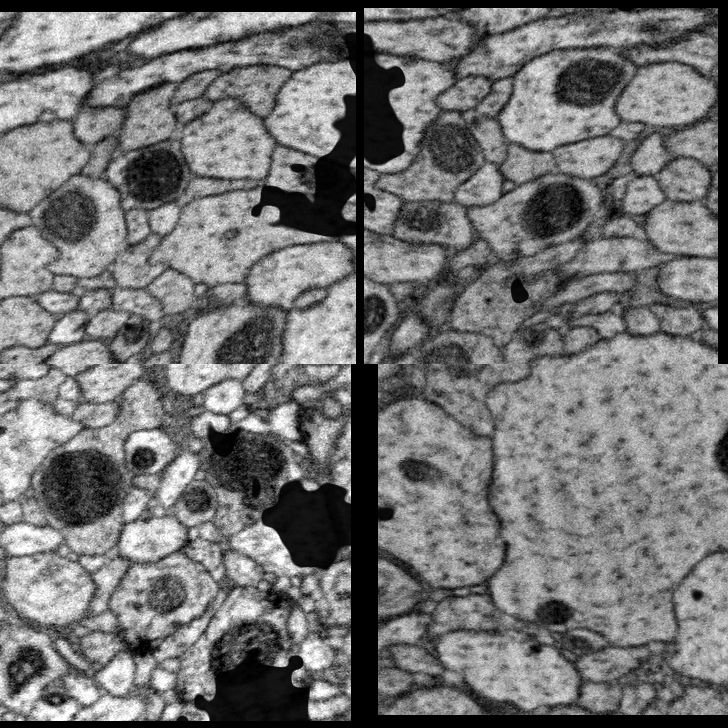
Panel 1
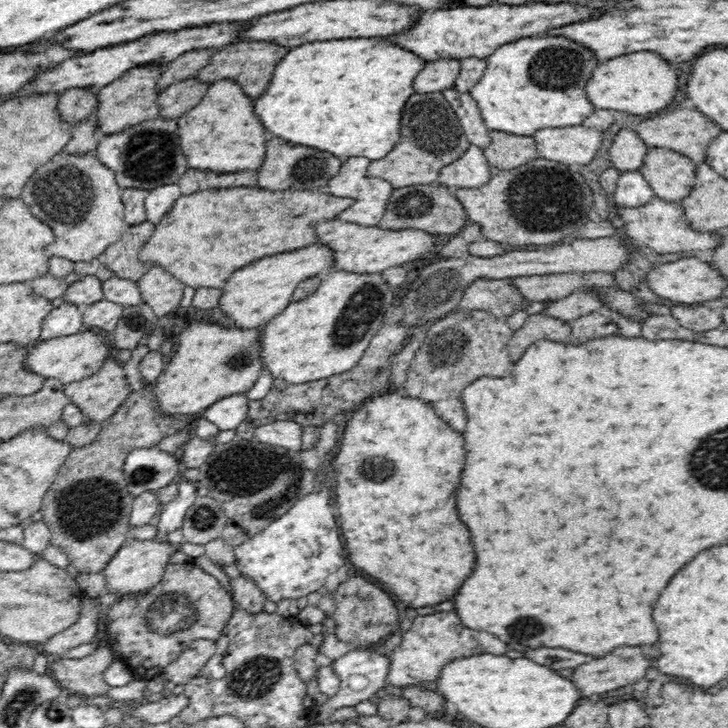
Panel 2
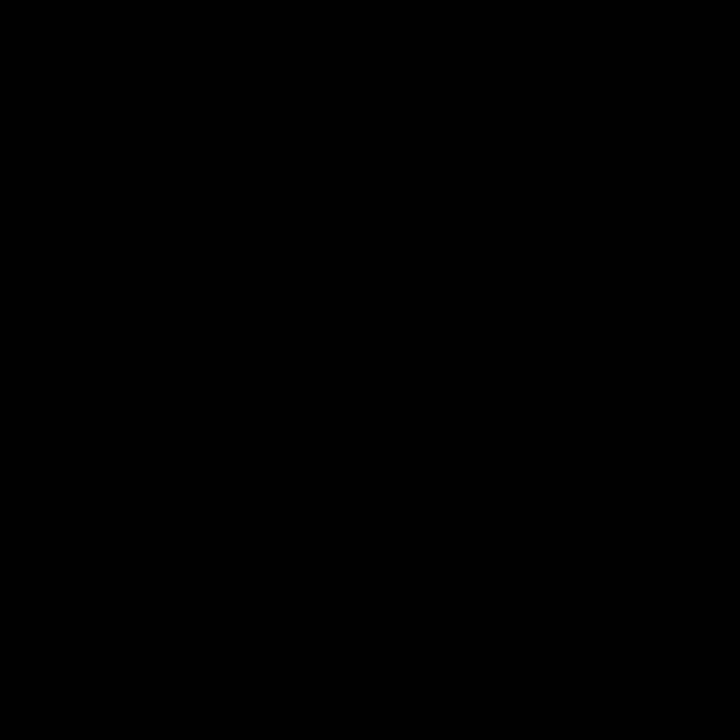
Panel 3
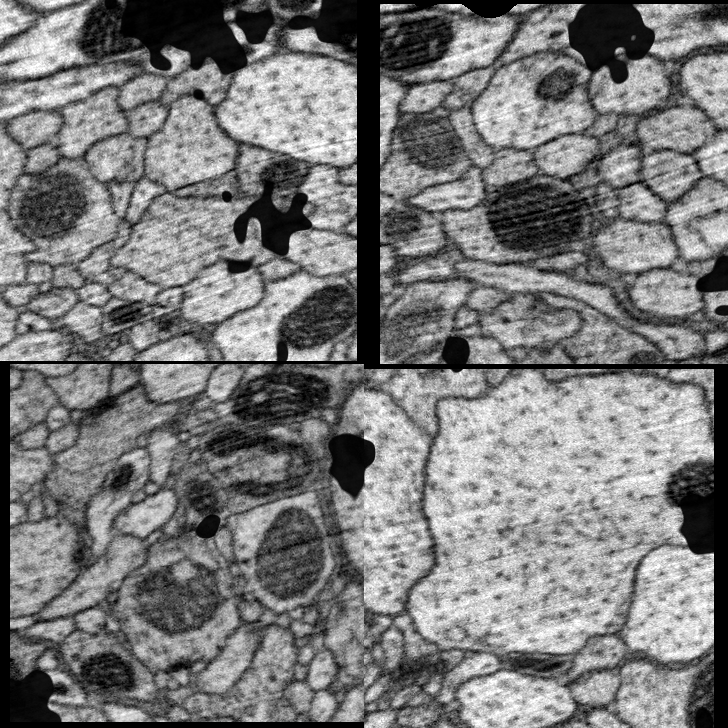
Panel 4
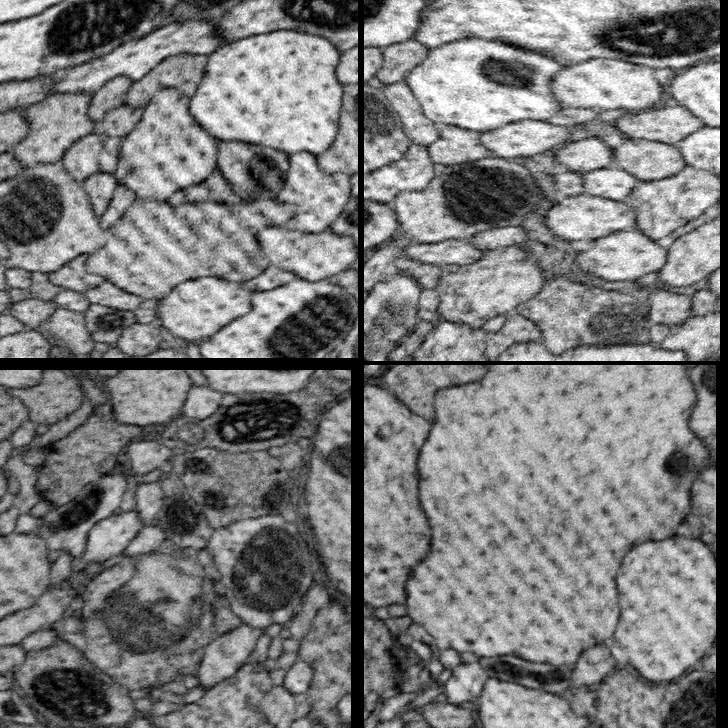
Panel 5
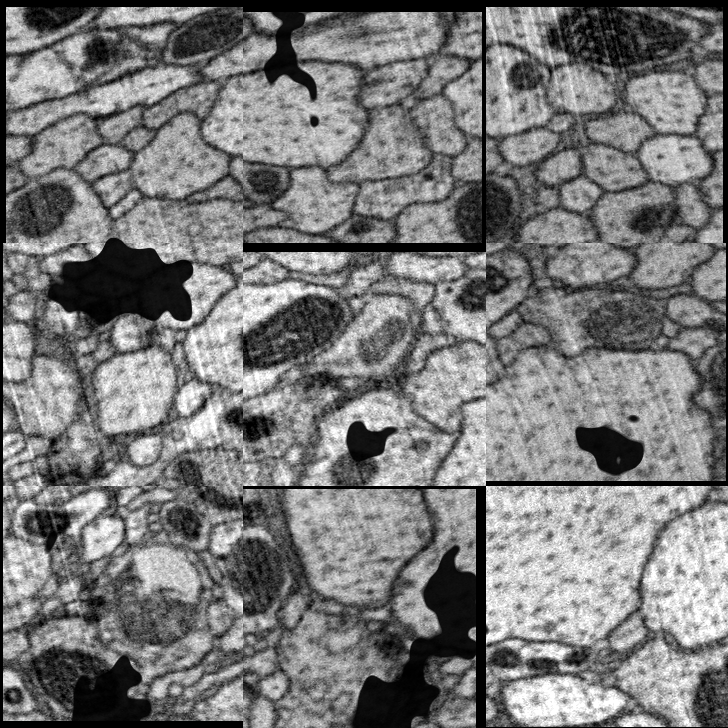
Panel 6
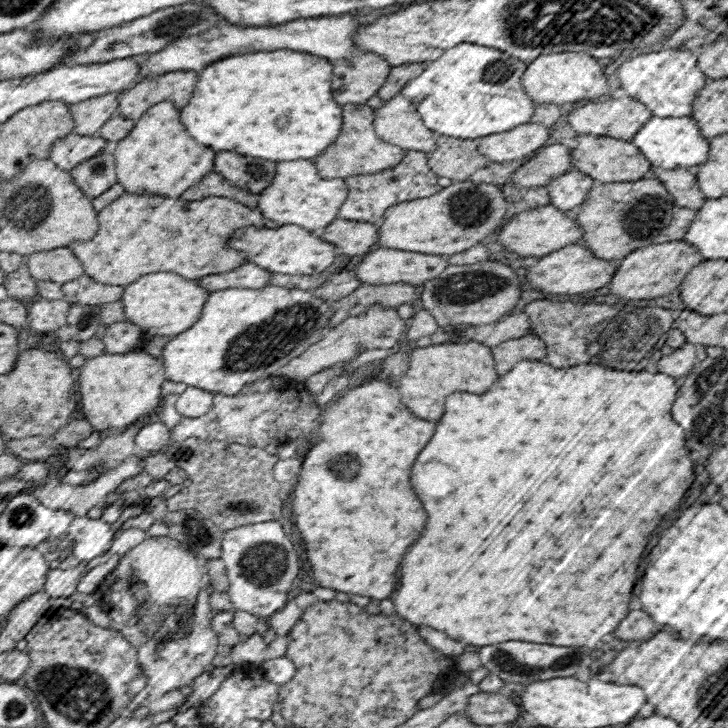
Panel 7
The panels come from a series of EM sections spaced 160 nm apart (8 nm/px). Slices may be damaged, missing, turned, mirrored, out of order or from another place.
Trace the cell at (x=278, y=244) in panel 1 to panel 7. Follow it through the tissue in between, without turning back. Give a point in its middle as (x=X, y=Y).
(x=193, y=238)

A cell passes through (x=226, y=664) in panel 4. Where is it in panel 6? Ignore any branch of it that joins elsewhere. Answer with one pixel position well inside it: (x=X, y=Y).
(x=242, y=637)

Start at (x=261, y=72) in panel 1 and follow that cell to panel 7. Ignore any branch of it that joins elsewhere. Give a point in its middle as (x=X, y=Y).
(x=178, y=87)

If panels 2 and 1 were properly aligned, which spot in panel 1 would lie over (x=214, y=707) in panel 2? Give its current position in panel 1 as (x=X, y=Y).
(x=204, y=685)

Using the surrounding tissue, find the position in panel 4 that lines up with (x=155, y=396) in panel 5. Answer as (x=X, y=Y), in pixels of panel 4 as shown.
(x=173, y=376)

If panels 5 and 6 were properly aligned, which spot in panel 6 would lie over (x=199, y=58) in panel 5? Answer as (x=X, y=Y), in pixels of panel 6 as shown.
(x=226, y=86)

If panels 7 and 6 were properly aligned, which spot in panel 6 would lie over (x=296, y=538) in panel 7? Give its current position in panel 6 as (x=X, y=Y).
(x=278, y=546)

